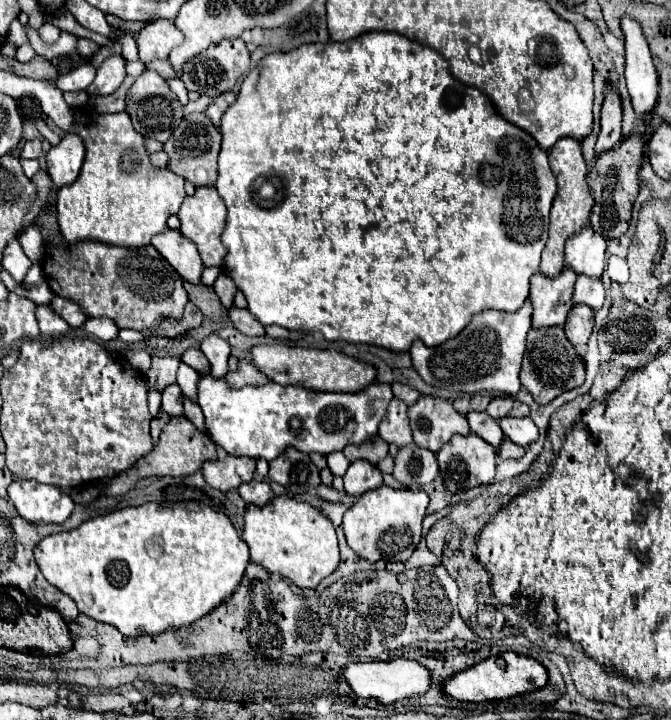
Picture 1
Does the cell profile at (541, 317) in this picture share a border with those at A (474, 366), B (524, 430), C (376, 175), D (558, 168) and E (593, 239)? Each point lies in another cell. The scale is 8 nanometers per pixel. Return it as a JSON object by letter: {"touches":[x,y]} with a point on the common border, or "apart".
{"A":{"touches":[532,311]},"B":"apart","C":{"touches":[529,284]},"D":{"touches":[550,275]},"E":{"touches":[571,269]}}

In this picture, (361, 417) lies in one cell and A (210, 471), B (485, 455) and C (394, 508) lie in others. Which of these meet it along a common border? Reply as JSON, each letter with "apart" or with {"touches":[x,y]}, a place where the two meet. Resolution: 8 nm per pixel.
{"A":{"touches":[240,456]},"B":"apart","C":"apart"}

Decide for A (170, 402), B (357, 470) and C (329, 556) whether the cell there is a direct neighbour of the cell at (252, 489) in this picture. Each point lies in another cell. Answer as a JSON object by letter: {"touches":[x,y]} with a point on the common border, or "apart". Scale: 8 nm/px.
{"A":"apart","B":"apart","C":{"touches":[260,505]}}

